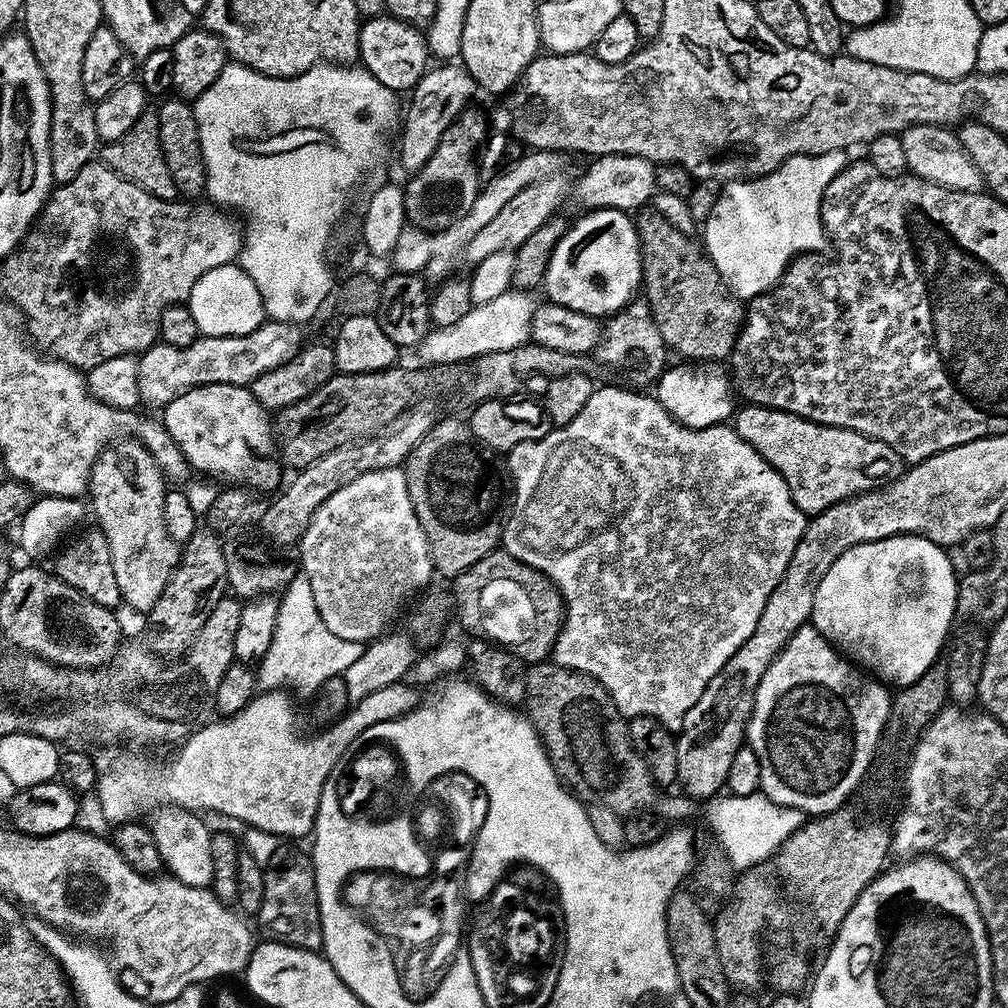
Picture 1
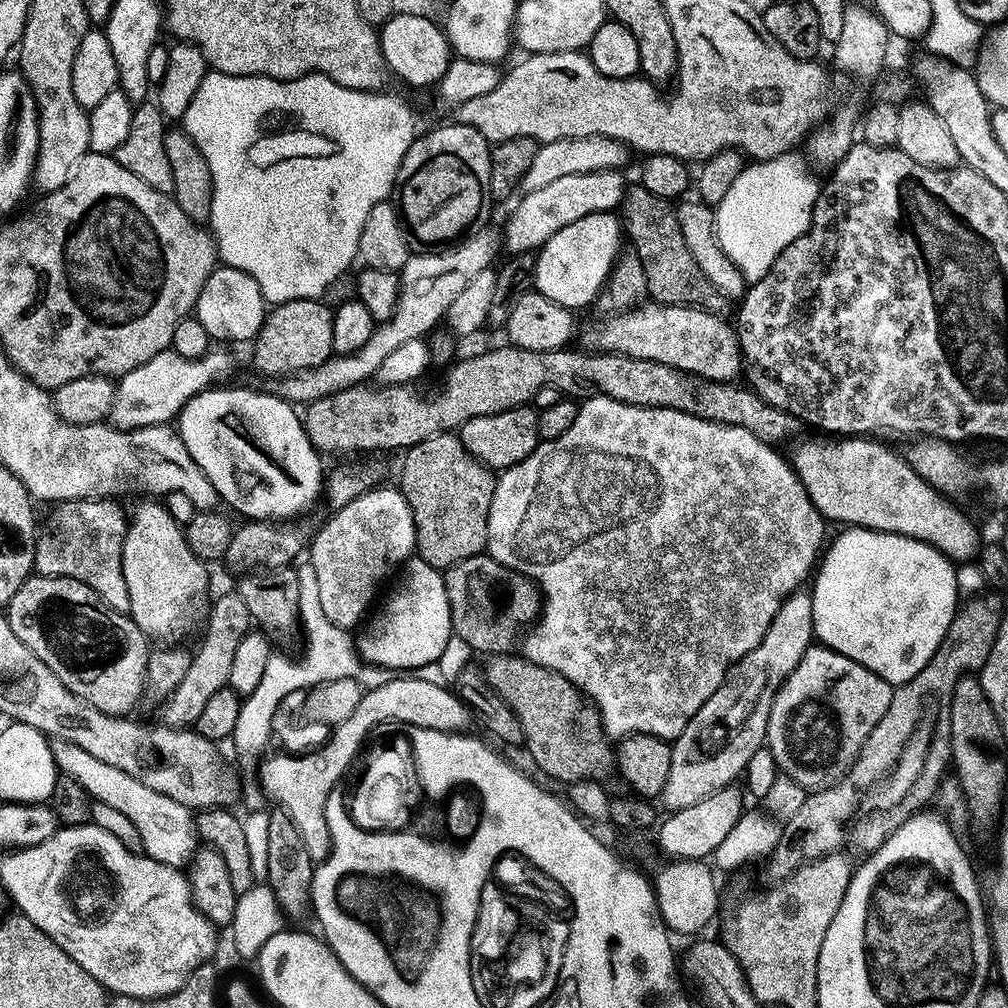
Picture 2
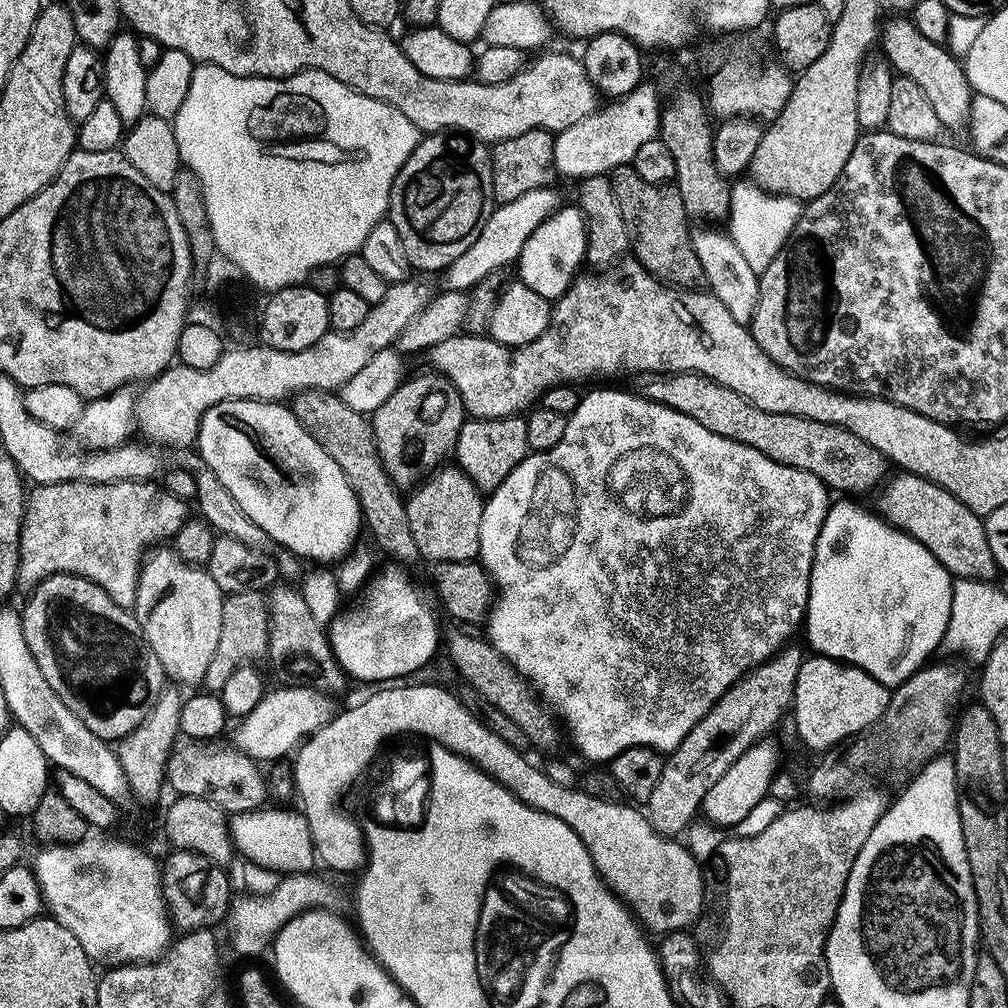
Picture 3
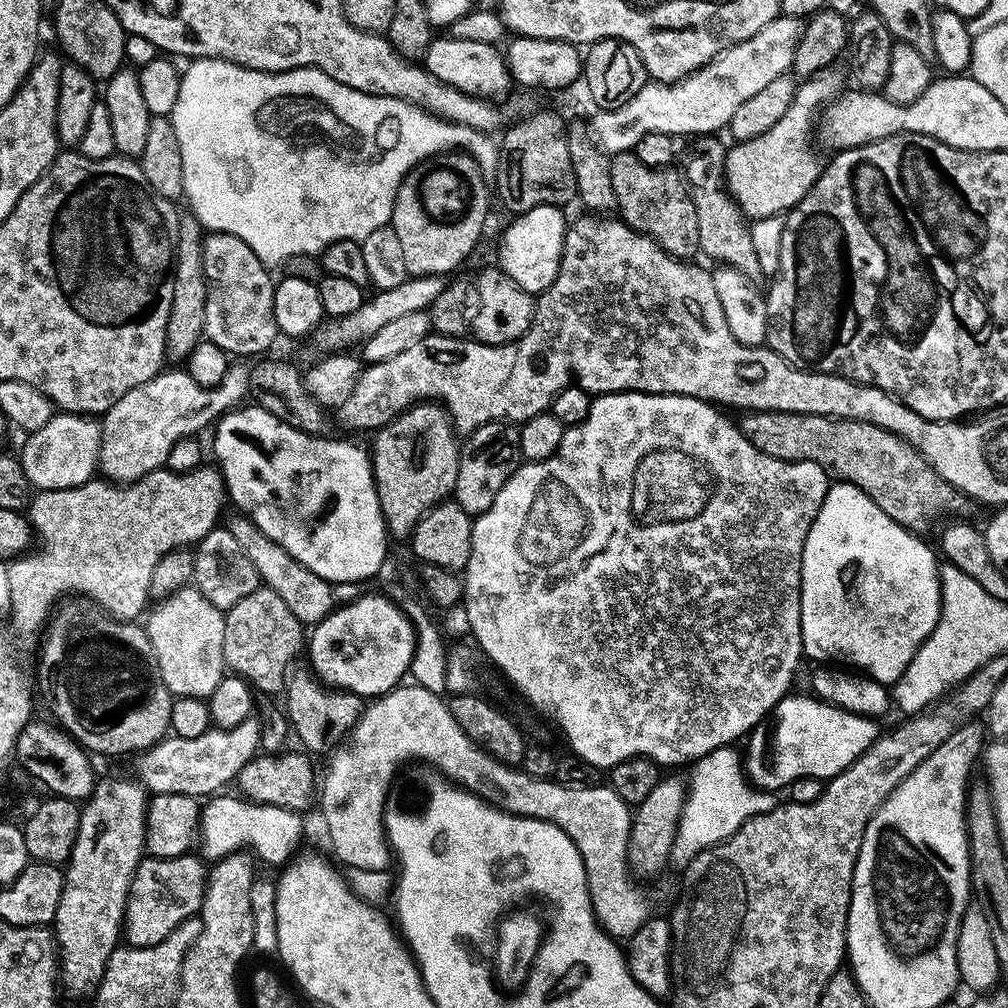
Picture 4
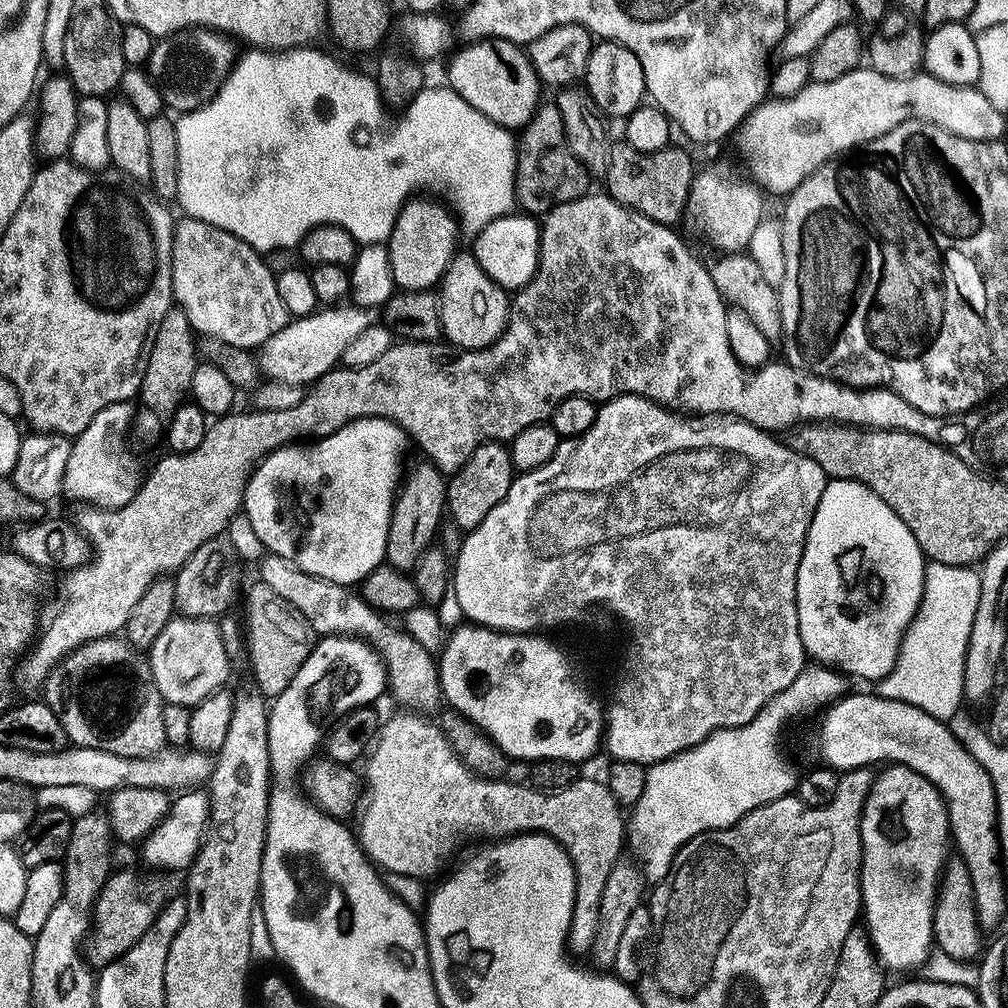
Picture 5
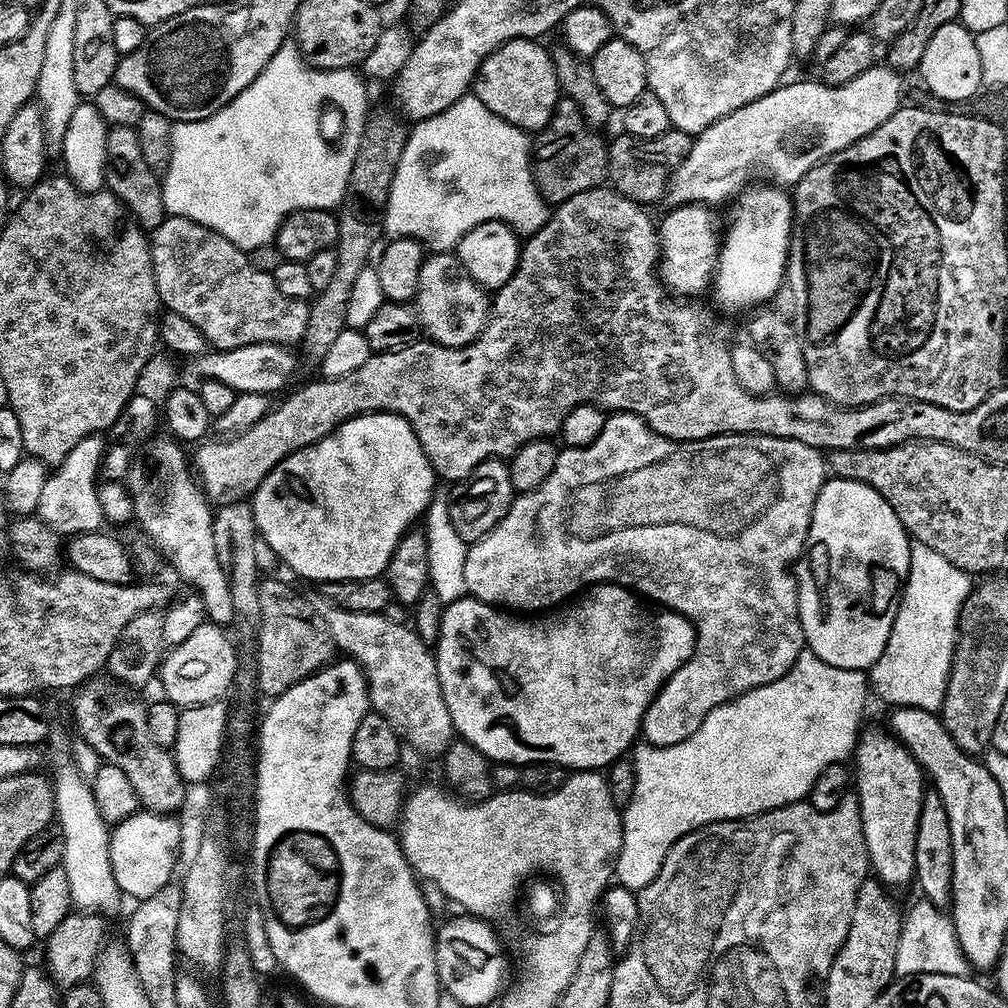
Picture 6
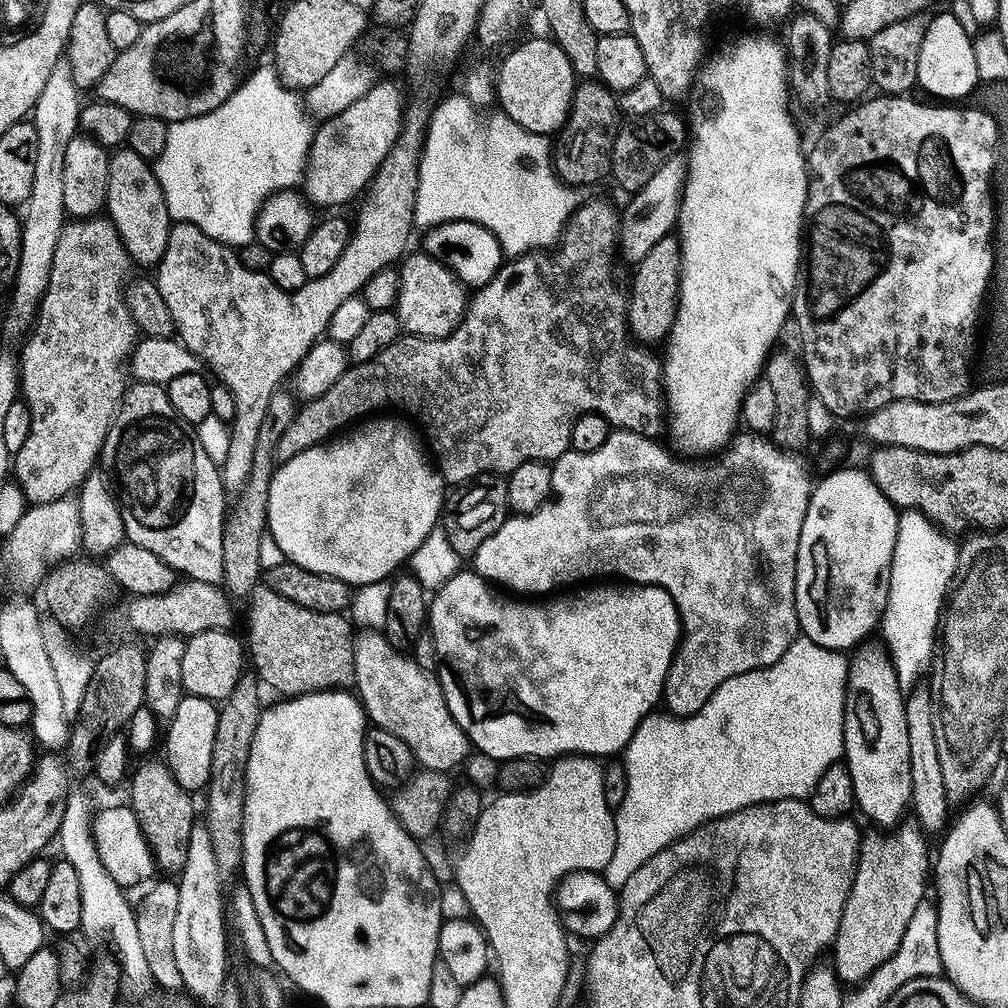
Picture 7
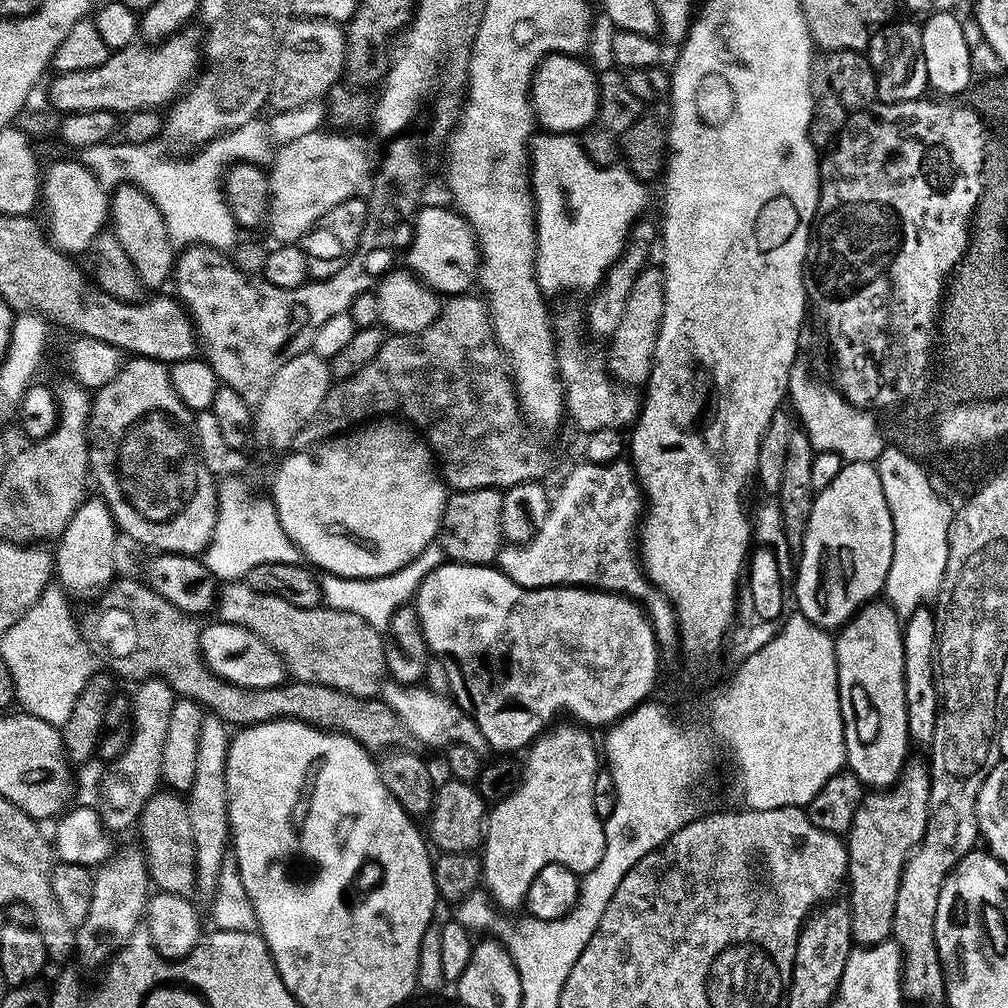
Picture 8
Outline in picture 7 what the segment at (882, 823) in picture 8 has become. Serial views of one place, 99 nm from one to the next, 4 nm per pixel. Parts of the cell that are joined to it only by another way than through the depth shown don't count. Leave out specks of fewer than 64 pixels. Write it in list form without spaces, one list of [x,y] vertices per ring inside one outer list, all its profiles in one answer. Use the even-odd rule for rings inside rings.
[[[901,822],[891,830],[872,830],[863,833],[860,841],[860,857],[856,863],[856,873],[852,879],[852,890],[846,900],[842,922],[838,926],[838,934],[830,949],[831,967],[836,979],[848,986],[863,984],[865,978],[874,974],[878,966],[882,966],[898,950],[902,942],[902,934],[910,926],[910,918],[914,918],[914,910],[925,903],[924,883],[930,880],[930,852],[926,833],[915,822]]]

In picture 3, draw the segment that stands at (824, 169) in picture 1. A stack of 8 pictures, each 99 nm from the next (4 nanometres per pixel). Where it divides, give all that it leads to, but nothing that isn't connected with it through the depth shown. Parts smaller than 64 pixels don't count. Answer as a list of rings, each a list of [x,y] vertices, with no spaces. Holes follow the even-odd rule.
[[[754,182],[747,183],[731,185],[732,201],[726,217],[726,228],[738,250],[742,250],[746,262],[750,262],[750,267],[759,274],[766,270],[766,266],[787,242],[800,217],[802,204],[790,196],[778,196],[766,192]]]

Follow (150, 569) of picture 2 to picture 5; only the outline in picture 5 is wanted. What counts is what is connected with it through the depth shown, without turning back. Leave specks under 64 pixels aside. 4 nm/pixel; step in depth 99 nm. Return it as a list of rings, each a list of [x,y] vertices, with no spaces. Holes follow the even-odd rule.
[[[177,615],[154,638],[147,653],[148,665],[154,674],[154,682],[165,702],[170,704],[201,704],[211,692],[221,691],[228,680],[230,661],[226,646],[222,646],[220,625],[216,620],[195,620]]]

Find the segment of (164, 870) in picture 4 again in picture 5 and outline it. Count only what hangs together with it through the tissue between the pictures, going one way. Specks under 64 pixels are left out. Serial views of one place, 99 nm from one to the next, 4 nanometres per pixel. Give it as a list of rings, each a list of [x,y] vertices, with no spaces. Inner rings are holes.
[[[124,868],[121,872],[116,870],[104,883],[96,899],[96,906],[92,909],[90,939],[86,944],[86,959],[93,969],[103,969],[105,965],[126,954],[150,930],[151,924],[169,901],[169,877],[164,874],[153,874],[148,870],[143,871],[135,872],[132,868]]]

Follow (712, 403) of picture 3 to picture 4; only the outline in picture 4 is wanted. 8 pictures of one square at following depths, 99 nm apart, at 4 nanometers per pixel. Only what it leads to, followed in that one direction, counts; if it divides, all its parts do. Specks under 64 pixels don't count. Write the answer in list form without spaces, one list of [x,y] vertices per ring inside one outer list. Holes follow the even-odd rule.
[[[744,412],[741,417],[738,420],[741,434],[758,446],[762,454],[786,462],[814,462],[822,466],[833,481],[858,486],[882,514],[894,518],[909,532],[924,534],[939,516],[969,507],[968,497],[942,479],[913,444],[870,422],[797,412]]]

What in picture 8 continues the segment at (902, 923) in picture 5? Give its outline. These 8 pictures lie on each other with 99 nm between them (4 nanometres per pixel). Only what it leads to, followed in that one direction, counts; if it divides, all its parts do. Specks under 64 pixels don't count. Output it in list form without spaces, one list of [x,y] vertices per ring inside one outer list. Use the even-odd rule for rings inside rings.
[[[887,602],[865,604],[834,639],[847,767],[869,789],[887,790],[910,756],[901,617]]]

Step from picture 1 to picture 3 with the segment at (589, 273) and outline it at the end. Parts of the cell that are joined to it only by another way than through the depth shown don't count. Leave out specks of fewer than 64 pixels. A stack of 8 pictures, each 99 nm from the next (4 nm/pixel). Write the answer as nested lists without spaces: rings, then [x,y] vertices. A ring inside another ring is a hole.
[[[561,206],[554,215],[541,222],[538,230],[530,234],[530,238],[526,238],[526,244],[520,251],[518,278],[523,284],[530,286],[534,294],[542,294],[548,301],[555,302],[576,279],[581,271],[580,263],[585,263],[587,251],[588,226],[584,223],[579,207]]]

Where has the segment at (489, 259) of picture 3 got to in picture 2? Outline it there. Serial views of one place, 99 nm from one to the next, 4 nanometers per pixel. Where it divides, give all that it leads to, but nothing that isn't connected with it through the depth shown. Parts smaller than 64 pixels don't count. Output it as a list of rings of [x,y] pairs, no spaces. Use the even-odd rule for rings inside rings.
[[[620,170],[569,174],[567,178],[550,182],[550,186],[542,186],[542,190],[523,193],[519,197],[520,205],[513,210],[512,217],[508,220],[509,253],[525,254],[524,252],[539,250],[548,239],[558,234],[558,230],[562,230],[562,226],[570,226],[570,222],[578,222],[578,218],[586,218],[586,214],[591,212],[612,212],[619,209],[626,191],[624,174]]]

